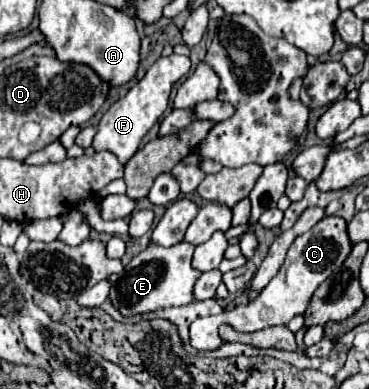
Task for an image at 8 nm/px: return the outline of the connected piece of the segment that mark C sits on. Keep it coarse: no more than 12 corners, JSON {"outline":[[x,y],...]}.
{"outline":[[341,216],[293,242],[255,302],[197,318],[191,346],[215,350],[217,328],[287,324],[345,262]]}

